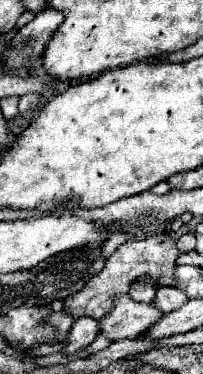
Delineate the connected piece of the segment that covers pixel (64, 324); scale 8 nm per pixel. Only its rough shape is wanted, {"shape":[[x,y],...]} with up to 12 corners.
{"shape":[[52,312],[48,322],[56,328],[58,342],[66,340],[70,326],[72,314]]}

